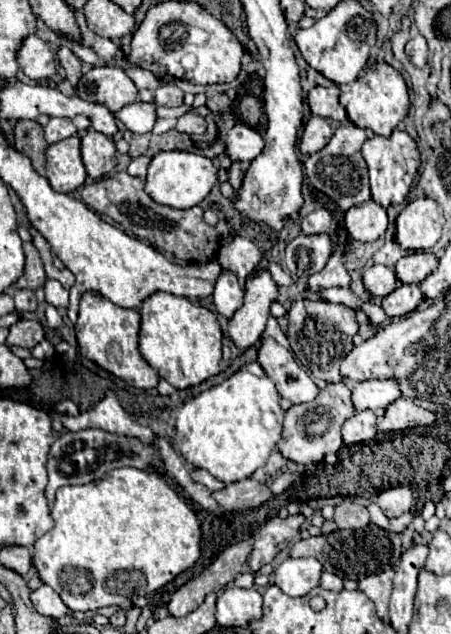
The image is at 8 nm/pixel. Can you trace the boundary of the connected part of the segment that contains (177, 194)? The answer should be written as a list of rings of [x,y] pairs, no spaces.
[[[162,151],[154,155],[154,159],[148,165],[146,193],[160,205],[172,209],[190,209],[204,201],[204,197],[210,193],[216,181],[218,181],[216,167],[208,157],[186,151]]]

